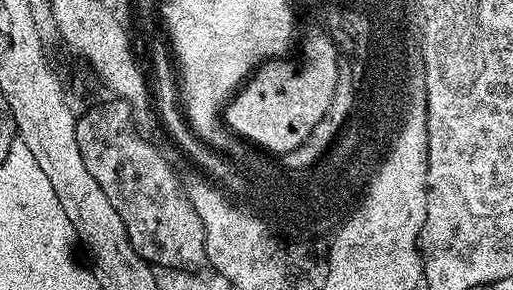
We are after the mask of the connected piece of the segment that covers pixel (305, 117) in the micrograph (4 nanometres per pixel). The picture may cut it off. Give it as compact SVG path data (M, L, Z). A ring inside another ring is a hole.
M311 33L302 47L302 60L293 63L293 58L283 57L263 63L248 82L239 88L233 99L227 103L223 111L223 122L234 135L239 131L254 136L254 144L266 152L295 151L302 144L302 137L317 123L319 115L330 102L331 91L334 90L335 61L334 51L326 39L321 39L318 33Z

